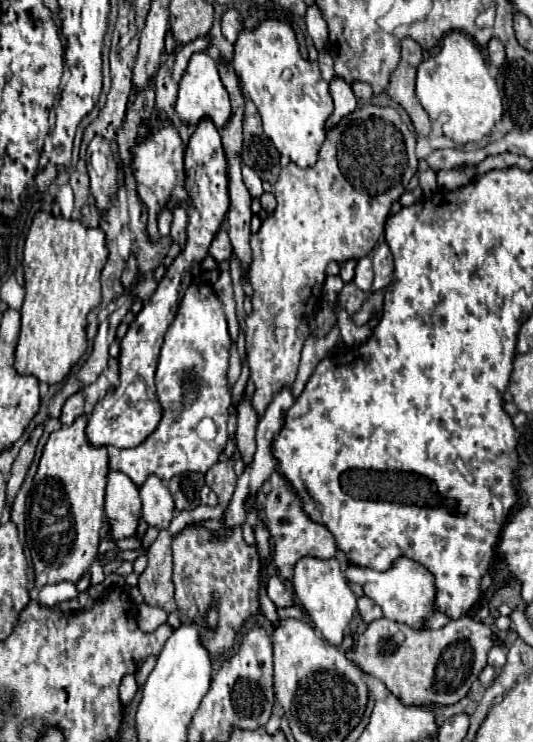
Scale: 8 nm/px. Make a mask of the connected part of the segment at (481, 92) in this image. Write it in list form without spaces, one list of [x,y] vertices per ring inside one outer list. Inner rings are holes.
[[[449,32],[435,56],[417,68],[417,98],[431,120],[447,114],[443,134],[457,144],[479,142],[489,136],[495,122],[503,116],[503,100],[495,78],[489,74],[485,58],[475,40],[465,32]]]

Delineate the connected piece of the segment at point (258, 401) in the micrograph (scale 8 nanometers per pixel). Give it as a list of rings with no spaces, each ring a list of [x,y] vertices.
[[[363,104],[327,132],[315,166],[299,168],[297,164],[287,164],[281,170],[275,184],[277,208],[261,224],[257,234],[251,236],[253,262],[249,268],[249,282],[253,286],[253,314],[245,318],[245,350],[251,380],[255,384],[253,408],[257,414],[265,412],[273,394],[283,386],[293,384],[297,376],[301,348],[309,336],[309,318],[321,300],[327,264],[333,260],[339,264],[359,260],[375,248],[391,212],[391,204],[407,190],[411,176],[417,172],[417,164],[415,134],[401,120],[399,112],[389,106],[381,108],[375,104]]]

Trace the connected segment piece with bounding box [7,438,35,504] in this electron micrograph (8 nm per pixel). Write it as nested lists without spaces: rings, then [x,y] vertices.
[[[29,438],[27,444],[21,448],[19,456],[15,458],[13,468],[11,468],[11,474],[9,474],[9,480],[7,480],[7,502],[9,504],[13,504],[13,498],[19,492],[19,488],[21,488],[21,484],[25,480],[25,474],[29,470],[29,464],[31,464],[33,456],[35,456],[35,440]]]

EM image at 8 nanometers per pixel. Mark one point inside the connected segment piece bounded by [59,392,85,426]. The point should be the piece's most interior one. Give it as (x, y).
(73, 407)

